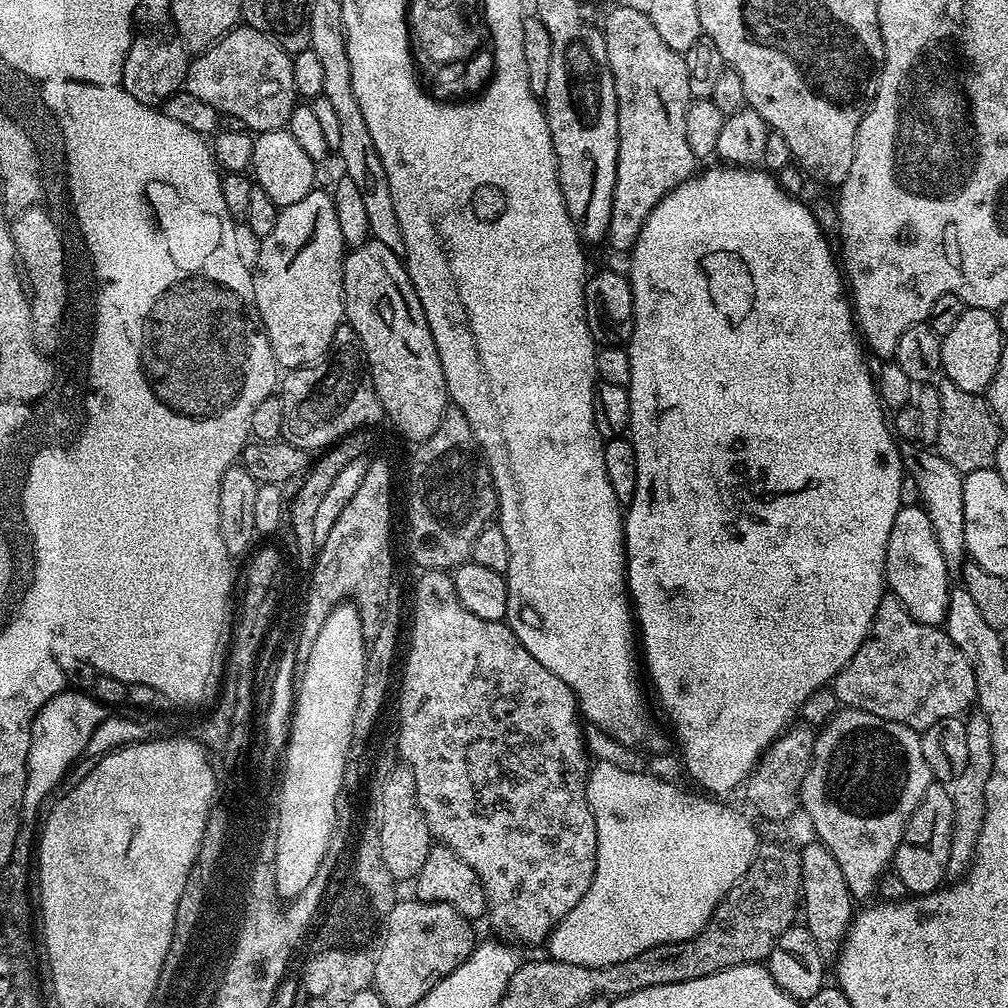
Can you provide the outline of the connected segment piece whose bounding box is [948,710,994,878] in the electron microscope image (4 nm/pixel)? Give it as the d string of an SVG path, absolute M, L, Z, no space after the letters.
M976 710L964 720L966 726L966 766L962 769L959 778L951 781L950 784L954 812L952 814L953 826L948 876L952 878L963 877L968 867L972 865L972 857L976 854L978 834L984 821L984 795L994 766L994 746L992 745L992 720L983 715L987 716L983 711Z

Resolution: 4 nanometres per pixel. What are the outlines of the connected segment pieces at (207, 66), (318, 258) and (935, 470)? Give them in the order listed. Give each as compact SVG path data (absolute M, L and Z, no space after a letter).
M241 23L197 56L188 65L186 81L186 90L194 98L210 102L225 117L233 116L237 125L252 134L273 132L287 125L298 103L292 56L273 36Z
M314 190L302 198L302 202L294 202L294 206L286 206L280 209L278 222L274 222L274 230L270 230L268 236L259 241L260 253L254 260L254 271L252 281L254 282L254 302L258 306L260 320L264 324L264 333L268 335L268 340L272 344L272 352L276 356L277 365L281 369L291 370L293 368L303 368L316 361L324 359L328 348L332 345L332 339L337 330L345 323L344 318L344 258L346 255L346 245L342 238L342 230L338 227L338 214L334 214L334 202L331 191Z
M914 444L901 449L901 464L905 473L918 485L920 505L927 512L930 524L934 527L934 534L942 550L943 561L946 562L948 575L951 579L961 577L962 568L967 559L965 550L965 506L962 502L963 475L956 468L946 462L935 451Z

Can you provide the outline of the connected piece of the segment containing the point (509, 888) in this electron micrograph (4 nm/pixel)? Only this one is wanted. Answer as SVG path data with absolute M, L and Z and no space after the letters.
M430 576L424 580L420 588L419 604L417 604L416 636L413 640L412 660L408 665L407 684L404 687L403 701L403 747L404 755L408 756L416 769L416 779L421 787L428 830L443 847L454 850L466 866L478 874L488 899L486 920L489 920L500 932L508 932L507 939L520 944L543 945L549 934L556 929L558 922L582 902L582 894L590 890L590 882L594 878L596 865L596 847L598 834L594 826L592 811L588 805L586 773L590 767L590 755L585 748L585 725L582 713L576 702L576 695L558 678L558 674L550 674L522 642L513 634L504 620L487 620L477 618L458 602L458 594L454 590L452 577Z

